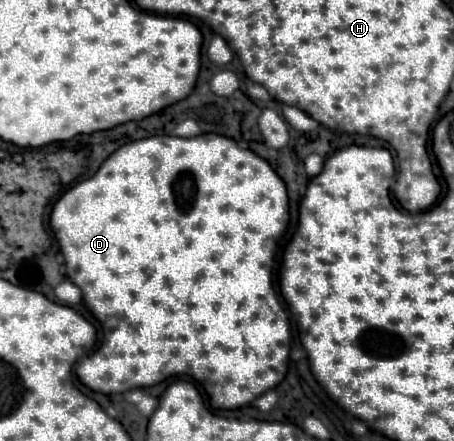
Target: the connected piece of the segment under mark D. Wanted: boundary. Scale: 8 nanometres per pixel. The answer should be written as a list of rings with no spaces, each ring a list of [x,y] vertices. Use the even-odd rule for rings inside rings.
[[[154,135],[148,139],[132,141],[114,151],[102,167],[86,181],[68,189],[54,205],[50,213],[50,229],[60,243],[64,255],[68,279],[80,287],[82,299],[92,315],[100,321],[104,341],[94,353],[84,357],[76,375],[82,385],[98,393],[124,393],[130,389],[152,387],[166,377],[190,377],[204,393],[214,409],[238,409],[252,403],[264,391],[274,389],[286,375],[286,363],[290,353],[290,325],[284,307],[272,287],[272,265],[276,243],[288,225],[288,195],[284,181],[272,171],[272,167],[248,149],[240,149],[236,141],[222,135],[198,135],[190,139]]]

